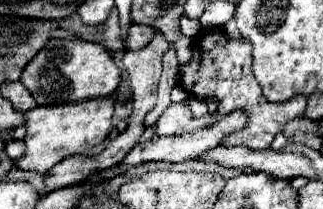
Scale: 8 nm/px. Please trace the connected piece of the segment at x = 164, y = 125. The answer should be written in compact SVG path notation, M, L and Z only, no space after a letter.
M171 103L165 113L159 117L157 121L157 137L165 137L165 135L177 135L183 133L189 125L191 125L191 109L189 103Z

